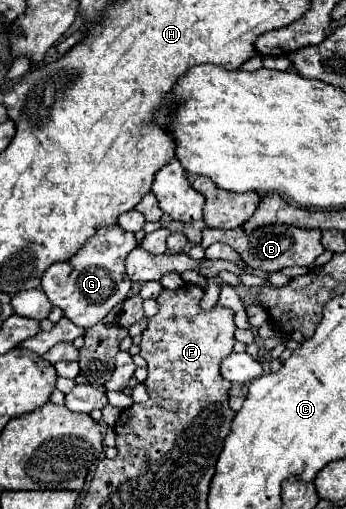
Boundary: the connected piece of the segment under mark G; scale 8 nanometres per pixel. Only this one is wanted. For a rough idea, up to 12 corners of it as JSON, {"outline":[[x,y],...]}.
{"outline":[[119,224],[99,230],[41,290],[91,328],[131,290],[137,248]]}

